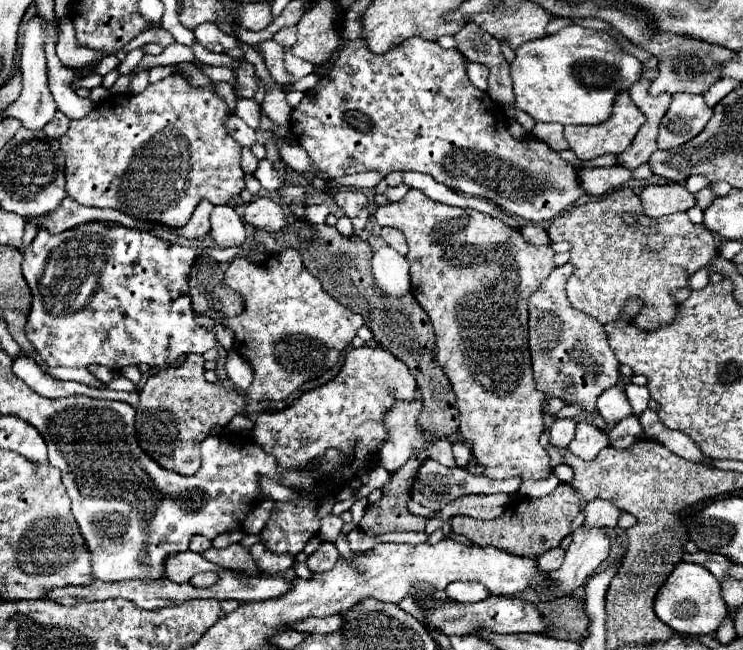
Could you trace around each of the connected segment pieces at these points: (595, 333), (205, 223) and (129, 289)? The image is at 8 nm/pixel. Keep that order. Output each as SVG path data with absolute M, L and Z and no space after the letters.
M573 263L555 267L531 295L529 351L539 391L543 391L545 397L559 397L565 405L579 405L587 417L593 417L597 413L595 399L619 381L619 361L607 345L603 325L569 303L565 283L573 271Z
M201 201L195 207L195 213L185 227L177 227L177 229L171 229L171 227L165 227L165 225L159 225L159 227L165 229L165 231L173 231L173 233L177 233L185 239L203 239L209 233L209 215L211 215L213 207L215 205L209 203L209 201Z
M87 223L87 225L79 225L75 229L63 231L59 235L51 235L47 231L39 231L37 237L33 239L33 243L29 247L23 249L23 277L33 293L33 303L31 303L31 311L27 315L27 323L25 323L25 335L31 341L31 345L35 347L35 351L41 355L41 359L49 365L49 367L89 367L89 365L105 365L113 371L121 371L127 365L149 365L149 367L169 367L165 363L175 363L179 357L195 353L195 355L203 355L207 349L215 349L217 341L215 335L203 327L197 325L195 321L195 313L191 309L191 297L189 297L189 283L187 283L187 275L191 271L191 263L195 263L195 259L209 255L213 261L229 261L227 251L221 249L205 249L205 247L181 247L181 245L173 245L169 241L159 239L155 233L149 231L139 231L139 229L127 229L121 225L105 225L105 223Z

